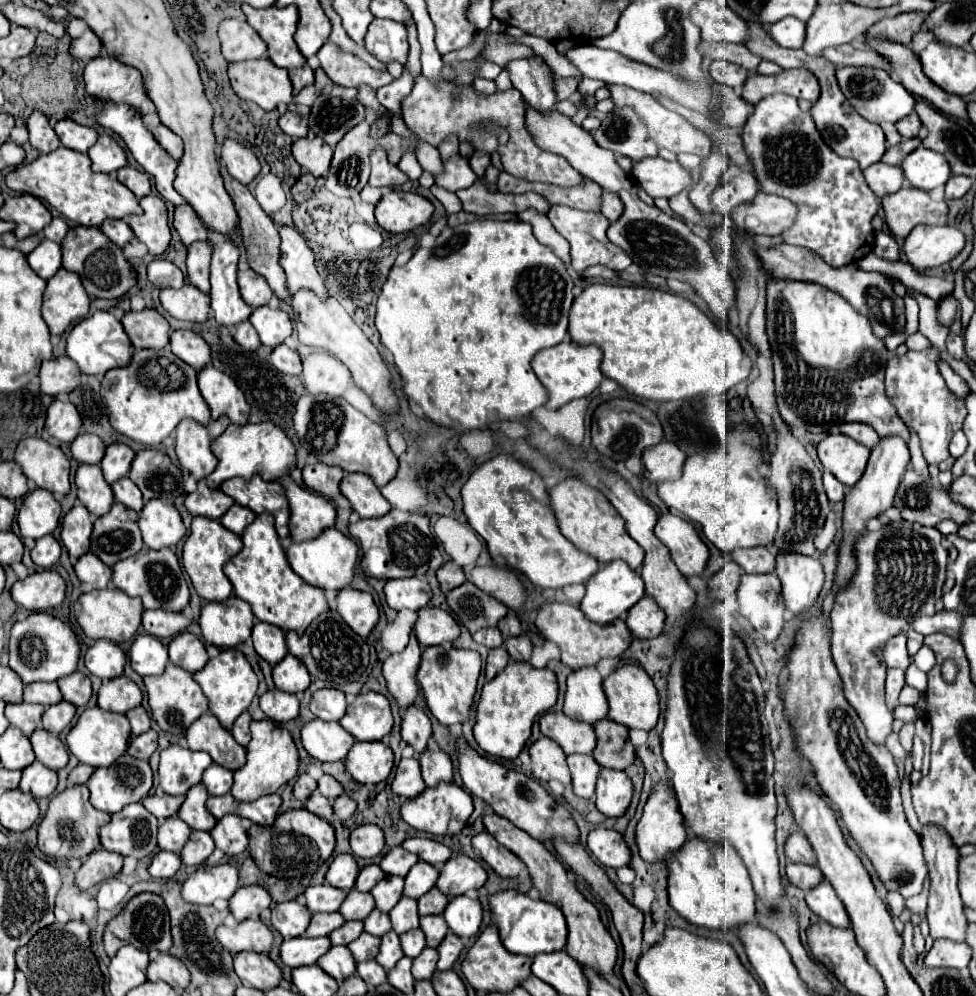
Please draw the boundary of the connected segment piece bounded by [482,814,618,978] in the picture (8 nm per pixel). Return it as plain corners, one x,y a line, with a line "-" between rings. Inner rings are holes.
486,814
482,818
484,822
484,828
502,844
506,846
508,850
512,850
530,870
530,876
532,876
532,882
534,886
540,890
540,898
544,902
550,902
554,906
558,906
564,916
566,916
566,922
568,922
568,946
566,946
566,952
578,960
582,966
588,966
592,968
596,974
600,976
610,976
614,972
614,964
618,960
618,946
616,942
612,940
610,932
604,928
600,916
598,916
598,910
592,902
588,902
574,886
574,882
568,878
564,866
556,860
556,856
552,852
546,850
546,846
540,842
540,840
534,840
532,836
528,836
524,830
520,830
518,826
514,826
510,820
506,818
500,818
498,814

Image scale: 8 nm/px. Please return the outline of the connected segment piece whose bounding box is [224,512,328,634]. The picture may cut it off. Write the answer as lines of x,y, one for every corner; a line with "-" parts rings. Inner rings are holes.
258,514
256,520
242,532
242,550
224,564
224,574
230,578
234,594
252,606
258,620
274,624
284,632
294,630
304,634
308,624
328,610
326,596
320,588
314,588
300,580
286,560
286,552
278,542
272,514

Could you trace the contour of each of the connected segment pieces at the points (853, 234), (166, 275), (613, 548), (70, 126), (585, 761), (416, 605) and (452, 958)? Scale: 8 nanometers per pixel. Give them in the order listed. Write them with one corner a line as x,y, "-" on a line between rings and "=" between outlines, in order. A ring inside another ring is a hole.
770,94
768,98
760,100
756,104
754,114
744,126
742,140
744,140
744,148
752,158
756,178
762,182
762,190
776,196
784,196
798,206
798,214
792,228
780,236
782,242
808,248
834,268
854,264
872,252
874,232
870,222
878,212
880,206
878,198
864,182
862,170
860,166
856,166
856,160
840,158
824,144
824,140
820,140
820,132
816,130
812,116
800,110
796,98
788,94
=
152,260
148,264
148,280
158,288
182,288
184,274
170,260
=
570,476
564,482
550,488
550,500
562,534
576,548
580,548
582,552
588,552
600,564
608,564
618,558
622,558
632,570
636,570
642,564
644,550
638,546
638,542
634,542
628,536
624,528
624,520
620,518
618,510
608,502
608,498
600,490
=
60,120
54,126
56,134
60,136
62,146
76,150
76,152
86,152
96,140
98,140
98,132
90,126
82,126
74,120
=
566,754
566,761
570,772
572,772
572,784
574,784
574,794
580,798
594,798
596,790
596,778
600,772
600,766
592,754
=
400,578
400,580
388,580
384,586
386,602
392,610
420,610
424,608
430,598
430,586
428,582
422,582
418,578
=
448,932
444,942
438,946
438,952
440,952
438,970
450,970
454,966
454,962
460,958
462,948
464,948
462,940
454,932

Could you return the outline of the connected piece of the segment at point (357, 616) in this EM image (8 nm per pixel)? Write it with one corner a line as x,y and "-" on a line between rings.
344,588
338,592
336,610
344,618
344,622
362,638
368,638
368,634
380,618
372,596
368,592
360,592
354,588

